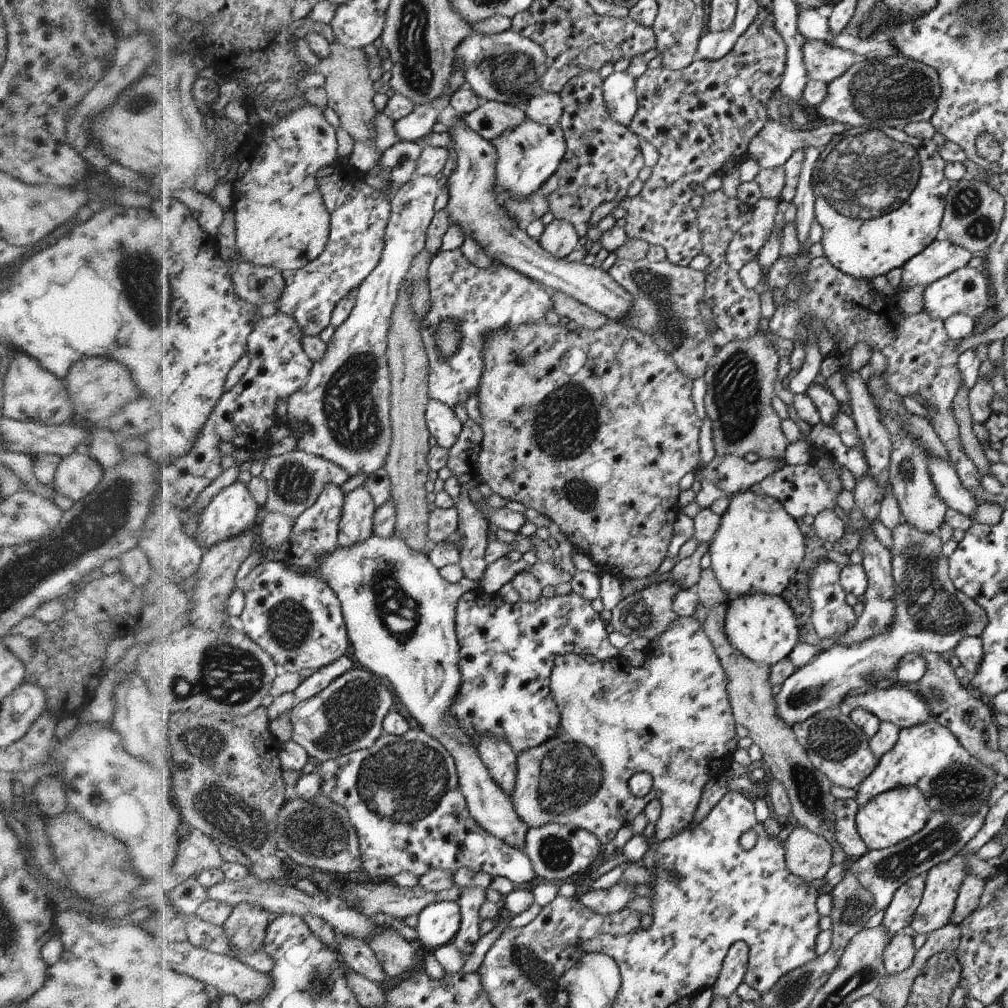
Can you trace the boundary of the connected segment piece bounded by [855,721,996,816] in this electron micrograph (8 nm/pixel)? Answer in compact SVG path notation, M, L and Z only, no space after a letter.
M937 721L902 729L892 750L879 760L877 770L858 789L858 796L855 798L858 809L860 806L864 808L872 799L884 795L886 791L915 787L925 793L934 810L963 816L982 814L982 810L989 810L990 794L996 788L996 770L982 764L948 728Z

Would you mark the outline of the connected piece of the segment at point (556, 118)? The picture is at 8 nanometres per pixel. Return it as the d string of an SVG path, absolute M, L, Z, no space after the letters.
M544 92L542 96L530 98L524 112L530 120L537 121L538 124L546 127L553 127L559 124L563 111L564 106L561 104L559 94Z

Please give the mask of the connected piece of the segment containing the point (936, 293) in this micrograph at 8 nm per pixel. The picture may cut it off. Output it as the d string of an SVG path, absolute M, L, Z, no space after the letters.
M960 268L924 292L924 309L930 316L946 321L950 316L968 314L977 319L990 304L988 278L976 268Z

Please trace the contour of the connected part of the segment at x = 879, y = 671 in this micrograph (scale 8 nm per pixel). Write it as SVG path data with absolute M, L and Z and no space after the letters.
M899 523L892 530L892 548L890 548L892 580L894 580L894 622L890 626L890 632L876 634L862 642L852 644L836 644L829 650L820 652L812 664L800 667L788 678L776 691L778 713L781 720L786 720L790 726L802 723L812 716L824 712L826 708L841 708L840 704L849 698L852 692L875 688L884 682L895 682L894 676L901 660L910 653L930 652L942 654L958 647L966 636L981 637L988 627L988 614L972 598L965 596L949 577L949 561L942 554L942 542L933 533L922 532L913 525Z

